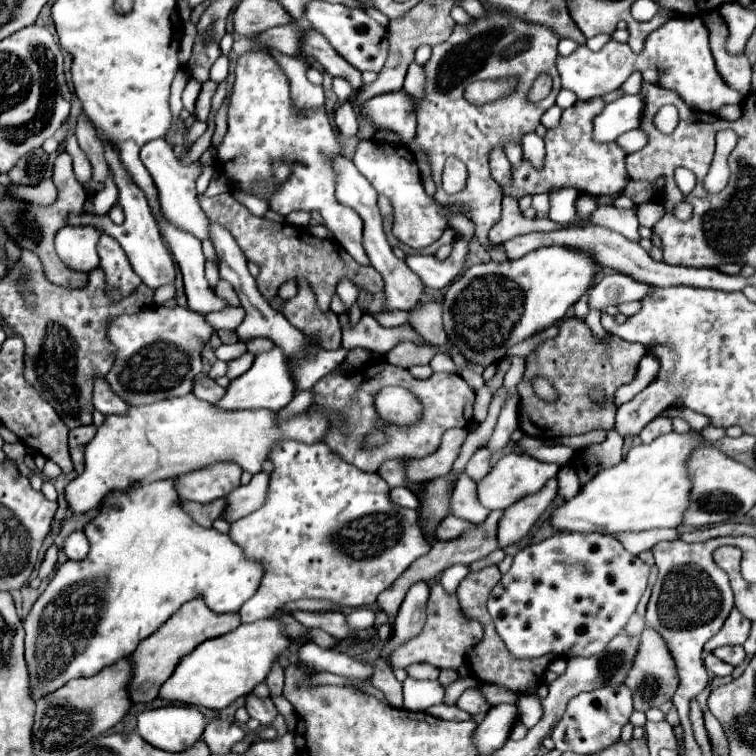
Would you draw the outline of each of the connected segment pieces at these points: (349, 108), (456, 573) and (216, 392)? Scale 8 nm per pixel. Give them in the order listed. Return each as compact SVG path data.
M351 100L341 102L339 110L335 112L335 122L337 122L337 128L339 128L341 134L345 134L345 136L357 134L359 122L357 122L357 106L355 106L355 102L351 102Z
M453 566L453 568L447 568L447 570L443 572L443 576L441 576L443 588L453 594L455 588L459 586L459 582L461 582L469 572L471 572L469 566Z
M203 376L203 378L199 378L199 380L195 382L193 392L195 392L197 398L215 404L215 402L219 402L219 400L223 398L225 388L221 388L221 386L219 386L215 380L211 380L209 376Z

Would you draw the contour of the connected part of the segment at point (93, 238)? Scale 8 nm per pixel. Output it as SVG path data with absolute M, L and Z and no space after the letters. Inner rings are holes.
M63 226L63 230L55 236L55 250L69 268L89 274L99 266L99 236L101 232L93 226Z

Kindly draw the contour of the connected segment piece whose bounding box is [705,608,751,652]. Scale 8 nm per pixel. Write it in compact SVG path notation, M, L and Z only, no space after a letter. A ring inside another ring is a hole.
M733 608L729 618L725 620L723 628L705 644L705 650L713 652L715 648L721 648L721 646L745 644L745 640L749 638L749 630L751 630L751 622L747 618L743 618L737 608Z

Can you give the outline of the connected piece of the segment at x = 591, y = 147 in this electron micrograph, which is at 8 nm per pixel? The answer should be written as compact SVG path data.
M603 98L577 100L571 108L563 110L561 122L557 128L549 128L543 136L547 154L541 170L537 170L529 160L521 158L519 164L511 166L511 184L501 186L503 196L511 196L515 200L523 196L535 196L541 192L551 192L557 188L575 188L579 194L589 196L605 196L623 190L629 182L629 174L625 168L627 152L617 142L595 142L593 140L593 118L603 110Z

